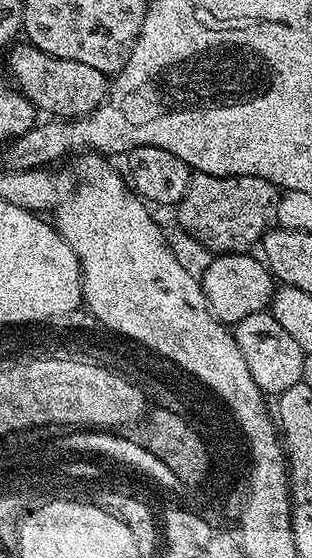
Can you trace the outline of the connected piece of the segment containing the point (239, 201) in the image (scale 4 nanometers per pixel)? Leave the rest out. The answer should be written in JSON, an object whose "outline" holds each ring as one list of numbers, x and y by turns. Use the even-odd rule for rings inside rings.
{"outline":[[194,172,185,189,185,197,177,205,179,223,199,243,212,247,215,253,247,253,255,247,263,237,264,232,272,229,277,217,277,205,281,191,261,177,248,175,226,175,217,177,209,173]]}

